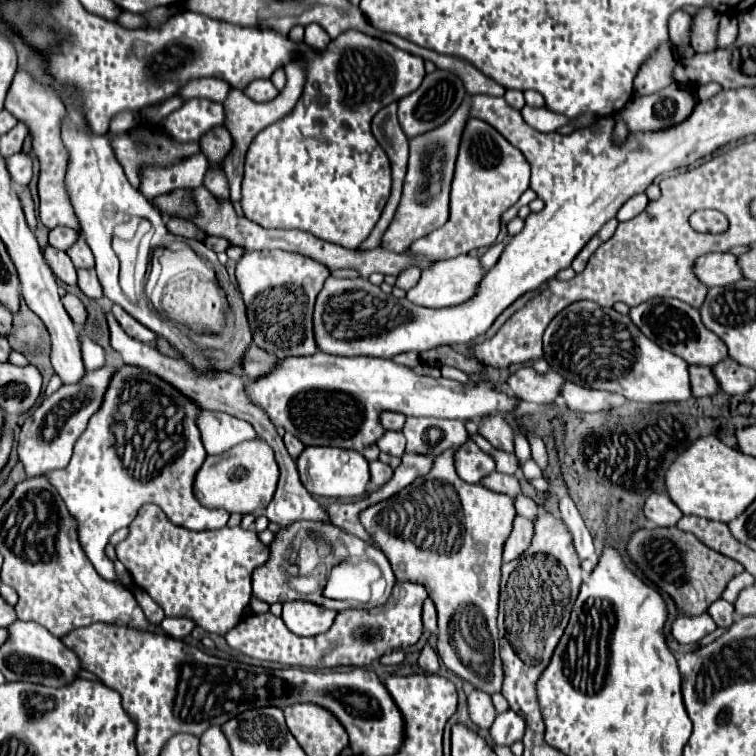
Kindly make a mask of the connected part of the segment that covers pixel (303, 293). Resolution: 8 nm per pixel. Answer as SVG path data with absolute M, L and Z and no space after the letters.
M249 251L237 263L235 273L247 307L253 343L279 359L313 355L317 351L313 339L313 305L325 279L331 275L331 269L299 253Z

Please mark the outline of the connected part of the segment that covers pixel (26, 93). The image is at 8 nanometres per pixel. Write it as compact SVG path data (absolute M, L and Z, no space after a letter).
M17 71L11 81L11 87L7 91L7 97L5 97L5 109L9 113L13 113L19 121L23 121L29 127L29 133L33 135L33 153L41 161L39 217L41 217L43 225L47 225L49 229L53 229L57 225L65 225L65 227L73 227L75 231L79 231L77 217L73 215L73 207L69 203L69 197L65 195L65 185L63 185L67 153L61 143L61 119L65 117L65 105L61 103L57 91L49 85L39 83L31 73Z

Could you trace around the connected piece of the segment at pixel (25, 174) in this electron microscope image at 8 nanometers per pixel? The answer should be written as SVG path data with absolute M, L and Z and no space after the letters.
M15 153L7 159L7 169L15 183L27 185L33 177L33 159L25 153Z

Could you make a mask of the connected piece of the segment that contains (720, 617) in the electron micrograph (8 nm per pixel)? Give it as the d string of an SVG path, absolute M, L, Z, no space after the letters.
M725 599L715 601L707 613L713 617L717 627L731 627L731 623L735 621L735 607L733 607L733 603L729 603Z

